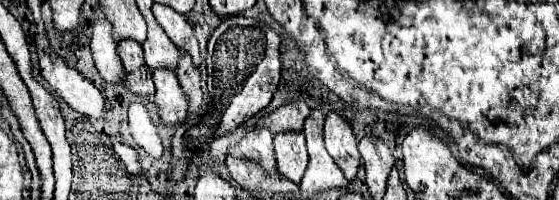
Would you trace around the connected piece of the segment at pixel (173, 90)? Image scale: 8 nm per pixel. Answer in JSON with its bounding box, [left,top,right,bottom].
[152,69,186,125]

